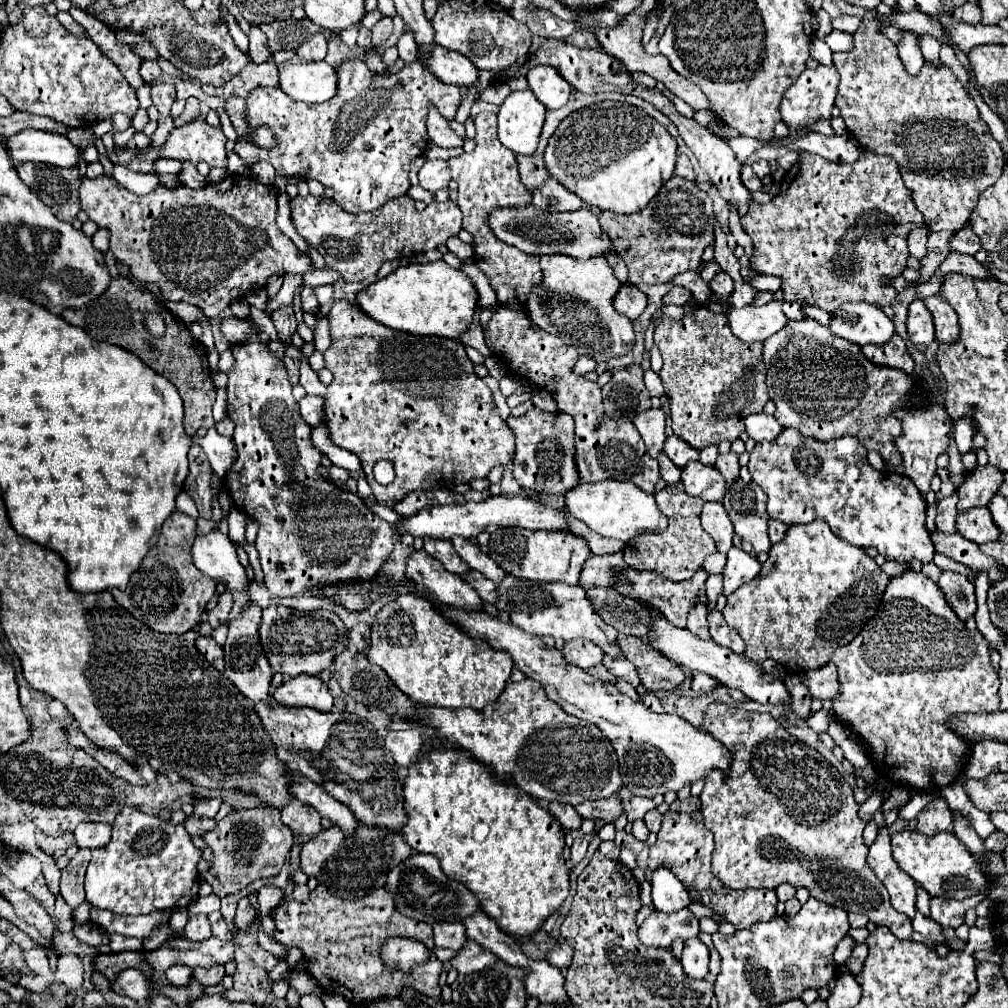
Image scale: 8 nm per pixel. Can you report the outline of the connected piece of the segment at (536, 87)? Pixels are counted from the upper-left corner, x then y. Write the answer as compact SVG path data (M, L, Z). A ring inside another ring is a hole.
M534 66L530 68L530 72L526 74L530 90L536 94L536 98L548 108L562 108L568 102L570 92L574 90L554 66Z

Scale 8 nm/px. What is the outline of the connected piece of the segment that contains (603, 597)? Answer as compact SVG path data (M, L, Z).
M594 588L586 594L606 624L612 624L622 634L646 638L646 624L650 620L646 620L646 612L642 612L638 600L624 598L612 588Z

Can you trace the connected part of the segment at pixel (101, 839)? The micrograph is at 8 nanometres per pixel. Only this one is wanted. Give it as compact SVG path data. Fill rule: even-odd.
M82 822L74 830L74 838L78 848L102 848L110 842L110 824L102 822Z

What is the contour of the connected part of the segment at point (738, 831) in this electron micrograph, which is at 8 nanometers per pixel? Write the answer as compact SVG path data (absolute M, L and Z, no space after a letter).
M712 702L706 708L702 730L710 732L732 752L730 778L724 780L720 772L710 772L700 794L704 824L714 834L712 872L724 886L734 890L776 888L782 882L794 884L796 888L806 886L812 898L840 906L848 912L862 912L876 926L890 928L894 936L904 940L912 938L912 920L894 912L890 898L886 896L886 888L866 862L868 846L862 840L862 830L866 824L858 818L858 804L854 802L852 788L820 752L790 736L786 728L770 714L748 712L724 702Z

